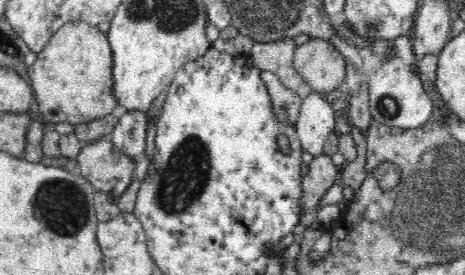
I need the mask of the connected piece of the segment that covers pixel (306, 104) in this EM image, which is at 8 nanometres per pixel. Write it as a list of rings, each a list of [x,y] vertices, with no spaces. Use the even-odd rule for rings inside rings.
[[[320,93],[310,94],[303,99],[298,120],[295,122],[295,130],[301,147],[311,155],[322,155],[324,142],[333,131],[336,124],[334,108]]]

